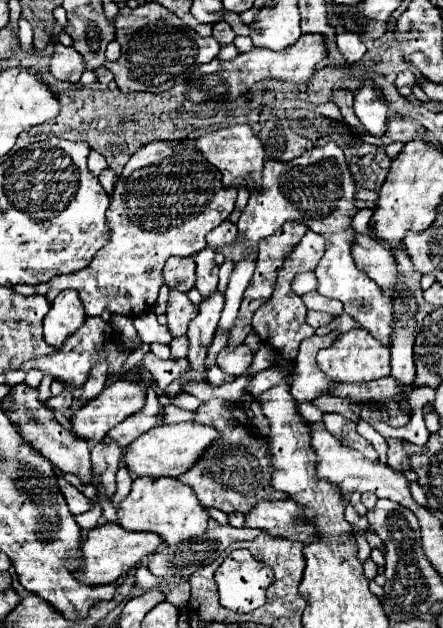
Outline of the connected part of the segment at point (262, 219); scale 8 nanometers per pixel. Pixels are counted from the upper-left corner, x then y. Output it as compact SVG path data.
M328 140L324 146L314 146L306 150L302 156L290 162L278 162L278 160L266 160L262 168L260 186L250 186L250 200L238 220L238 240L246 246L246 256L236 264L228 288L226 288L226 306L222 310L222 318L218 322L218 332L226 334L230 332L242 294L252 282L254 268L256 268L256 252L258 242L272 236L272 232L280 230L282 224L300 220L310 230L322 234L326 238L326 254L316 266L314 274L318 278L318 288L322 296L336 298L344 304L344 312L350 314L354 320L358 320L376 340L380 340L384 346L390 344L392 334L392 310L394 300L386 296L380 286L368 278L366 272L358 270L358 266L352 260L352 244L356 238L356 230L352 228L352 218L356 216L356 182L352 178L352 172L348 168L348 162L344 158L342 148Z

